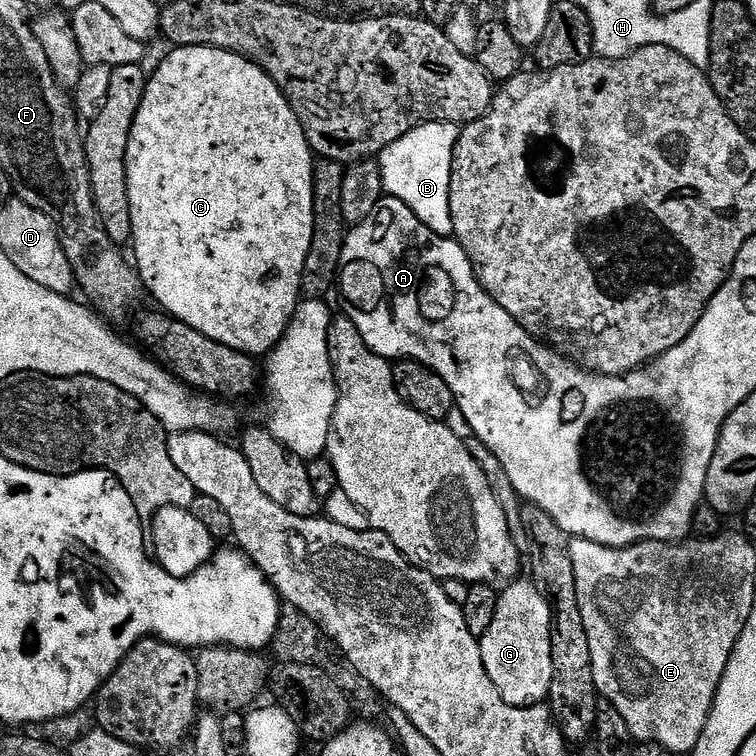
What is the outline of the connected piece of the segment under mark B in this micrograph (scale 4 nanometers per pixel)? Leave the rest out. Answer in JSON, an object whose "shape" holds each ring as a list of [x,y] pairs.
{"shape":[[[425,122],[398,138],[398,142],[394,142],[378,157],[385,193],[406,202],[406,206],[414,210],[423,224],[441,234],[452,232],[450,186],[460,134],[461,129],[455,124]]]}

